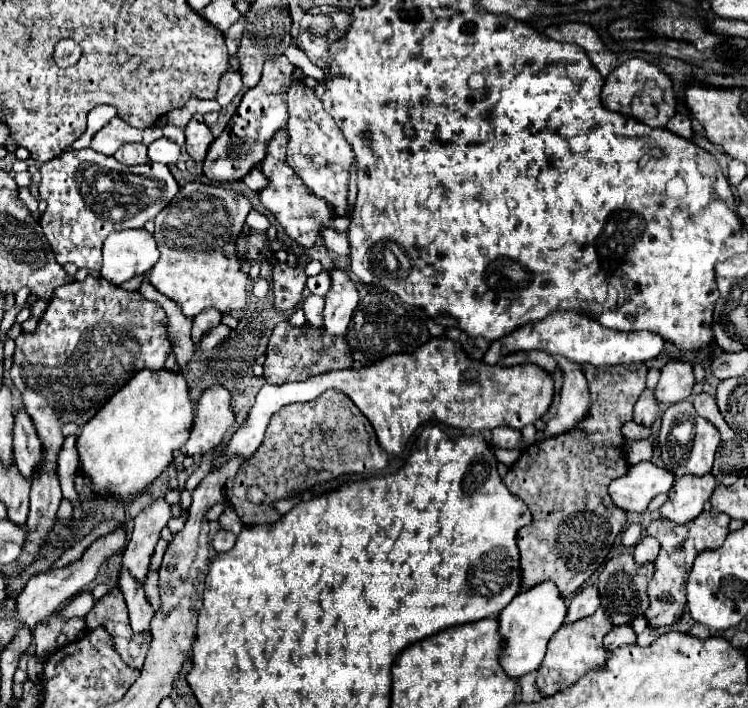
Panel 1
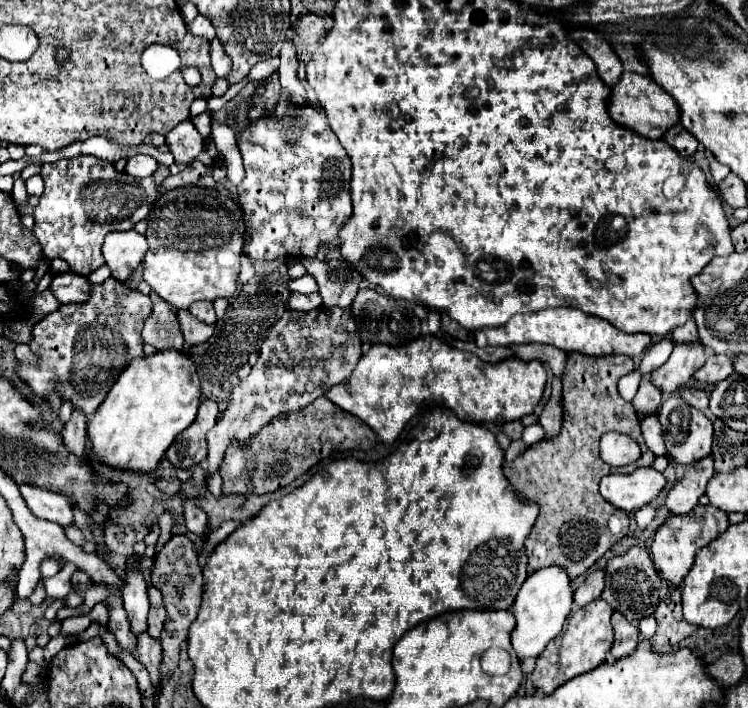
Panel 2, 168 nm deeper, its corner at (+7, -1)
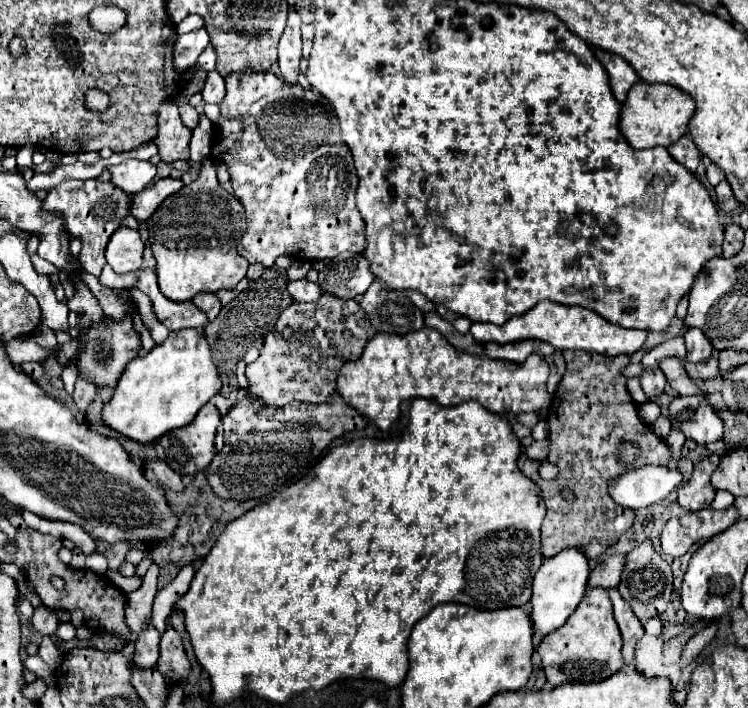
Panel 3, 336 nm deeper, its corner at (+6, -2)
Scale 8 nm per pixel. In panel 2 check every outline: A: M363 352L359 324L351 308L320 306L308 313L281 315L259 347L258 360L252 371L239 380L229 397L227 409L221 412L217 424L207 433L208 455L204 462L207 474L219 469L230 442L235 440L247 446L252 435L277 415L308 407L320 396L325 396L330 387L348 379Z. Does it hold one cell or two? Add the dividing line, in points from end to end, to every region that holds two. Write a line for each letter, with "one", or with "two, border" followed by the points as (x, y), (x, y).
A: one

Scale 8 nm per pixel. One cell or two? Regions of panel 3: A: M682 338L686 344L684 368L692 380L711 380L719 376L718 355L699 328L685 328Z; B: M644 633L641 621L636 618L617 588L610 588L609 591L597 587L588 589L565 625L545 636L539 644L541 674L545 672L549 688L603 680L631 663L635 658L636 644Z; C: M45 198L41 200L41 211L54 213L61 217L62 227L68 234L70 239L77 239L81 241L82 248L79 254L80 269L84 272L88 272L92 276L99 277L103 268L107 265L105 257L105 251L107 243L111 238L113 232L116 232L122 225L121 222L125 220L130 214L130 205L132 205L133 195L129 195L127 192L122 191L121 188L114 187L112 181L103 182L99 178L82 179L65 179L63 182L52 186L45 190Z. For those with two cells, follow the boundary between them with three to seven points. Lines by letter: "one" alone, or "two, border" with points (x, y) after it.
A: two, border (715, 354), (712, 354), (703, 361), (687, 361), (684, 363)
B: two, border (608, 591), (607, 595), (610, 599), (614, 620), (621, 636), (621, 655), (625, 663)
C: one

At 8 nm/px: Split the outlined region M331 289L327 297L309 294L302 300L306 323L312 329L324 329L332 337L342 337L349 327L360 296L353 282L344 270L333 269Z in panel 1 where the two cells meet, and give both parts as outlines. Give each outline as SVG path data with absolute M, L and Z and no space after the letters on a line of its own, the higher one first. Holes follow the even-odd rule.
M333 269L331 289L324 299L324 333L342 337L349 327L360 296L353 282L344 270Z
M309 294L302 300L302 310L305 312L306 323L312 329L324 329L324 298Z

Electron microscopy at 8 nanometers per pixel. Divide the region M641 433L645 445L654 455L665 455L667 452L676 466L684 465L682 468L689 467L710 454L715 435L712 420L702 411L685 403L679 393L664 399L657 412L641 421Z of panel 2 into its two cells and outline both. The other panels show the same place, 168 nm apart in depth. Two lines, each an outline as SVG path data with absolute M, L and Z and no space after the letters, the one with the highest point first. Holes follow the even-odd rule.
M679 393L663 400L657 410L657 417L662 427L666 451L676 466L689 467L711 453L715 435L712 420L702 411L685 403Z
M657 412L651 413L650 416L646 416L646 419L641 421L641 433L645 445L654 455L665 455L667 451Z

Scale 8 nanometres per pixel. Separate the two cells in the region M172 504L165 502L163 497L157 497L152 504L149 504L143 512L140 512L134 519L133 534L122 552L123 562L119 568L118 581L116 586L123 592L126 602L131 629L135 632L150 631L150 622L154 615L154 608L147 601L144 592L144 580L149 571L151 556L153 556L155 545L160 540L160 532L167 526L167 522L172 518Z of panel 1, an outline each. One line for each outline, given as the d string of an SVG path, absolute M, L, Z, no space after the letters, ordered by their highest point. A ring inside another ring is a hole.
M157 497L134 519L133 534L122 552L122 566L126 566L131 576L144 583L151 564L155 545L160 540L160 532L172 518L172 504Z
M126 566L119 568L116 586L123 592L126 602L131 629L135 632L150 631L150 622L154 615L154 608L147 601L144 583L131 576Z

